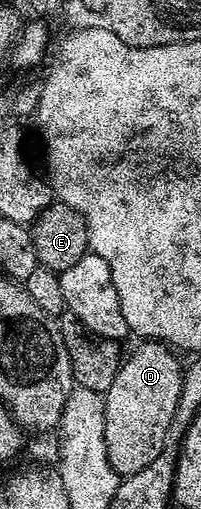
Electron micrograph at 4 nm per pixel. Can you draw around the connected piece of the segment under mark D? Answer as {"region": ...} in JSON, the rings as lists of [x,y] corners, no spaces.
{"region":[[[146,340],[130,357],[121,361],[118,373],[104,393],[104,443],[107,446],[107,461],[118,477],[125,478],[144,470],[148,462],[156,462],[162,452],[167,451],[166,439],[172,436],[174,415],[180,402],[182,389],[183,361],[178,361],[179,353],[171,345],[157,340]]]}

